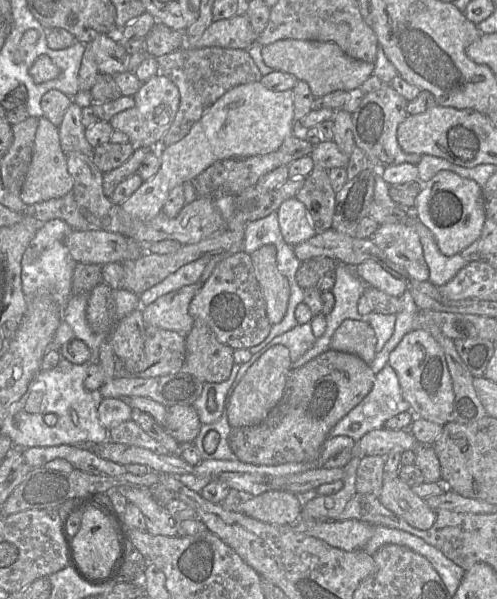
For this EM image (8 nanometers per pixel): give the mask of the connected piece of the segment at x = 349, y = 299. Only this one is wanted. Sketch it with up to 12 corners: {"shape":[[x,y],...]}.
{"shape":[[338,264],[325,332],[292,363],[300,368],[328,351],[345,319],[366,321],[358,301],[367,285],[356,266]]}

